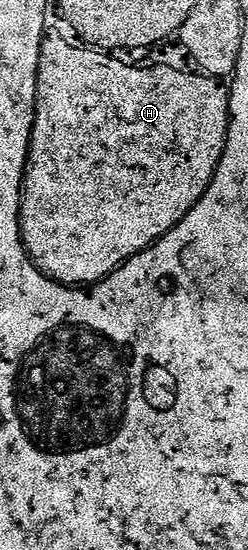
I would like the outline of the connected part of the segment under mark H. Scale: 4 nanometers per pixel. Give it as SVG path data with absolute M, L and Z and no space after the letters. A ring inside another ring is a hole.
M47 32L40 47L34 130L22 186L22 241L34 266L53 281L89 287L114 273L122 257L130 257L158 233L167 234L174 221L183 221L200 203L226 149L232 93L219 78L198 71L118 77L118 61L106 61L67 37Z

